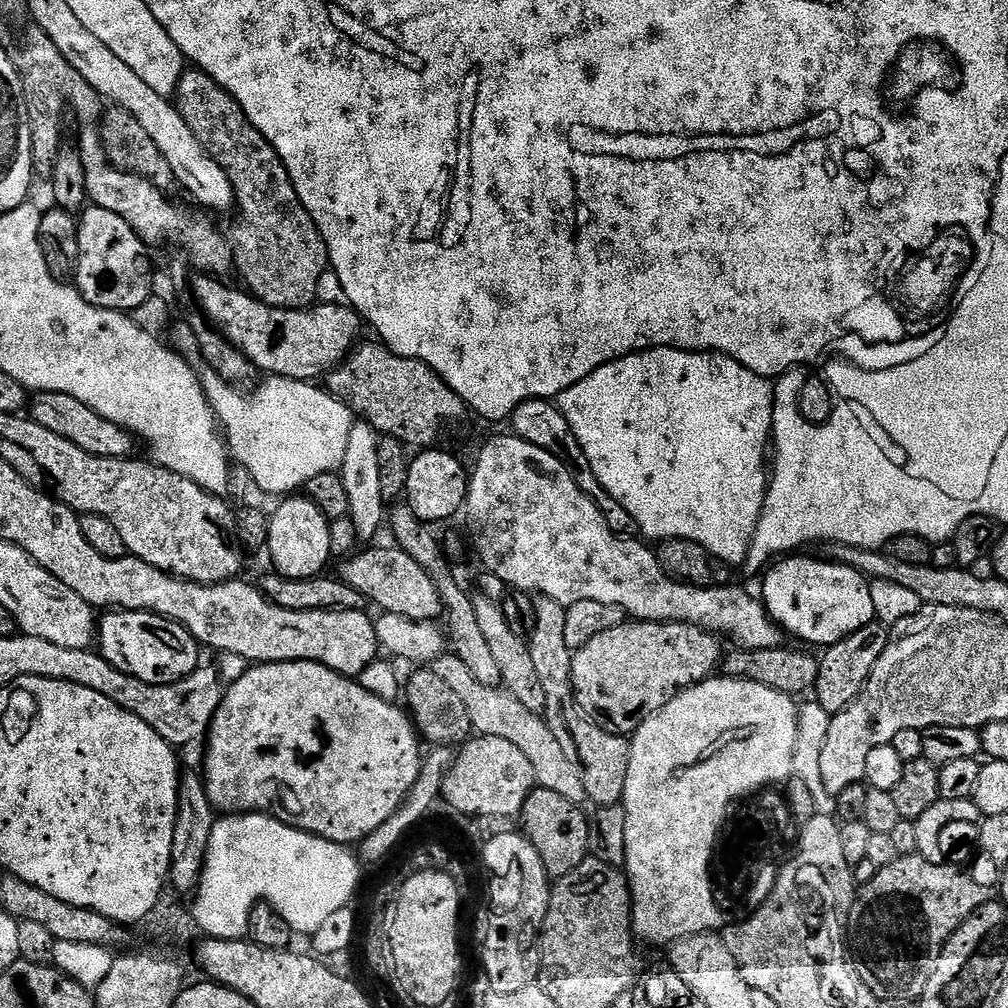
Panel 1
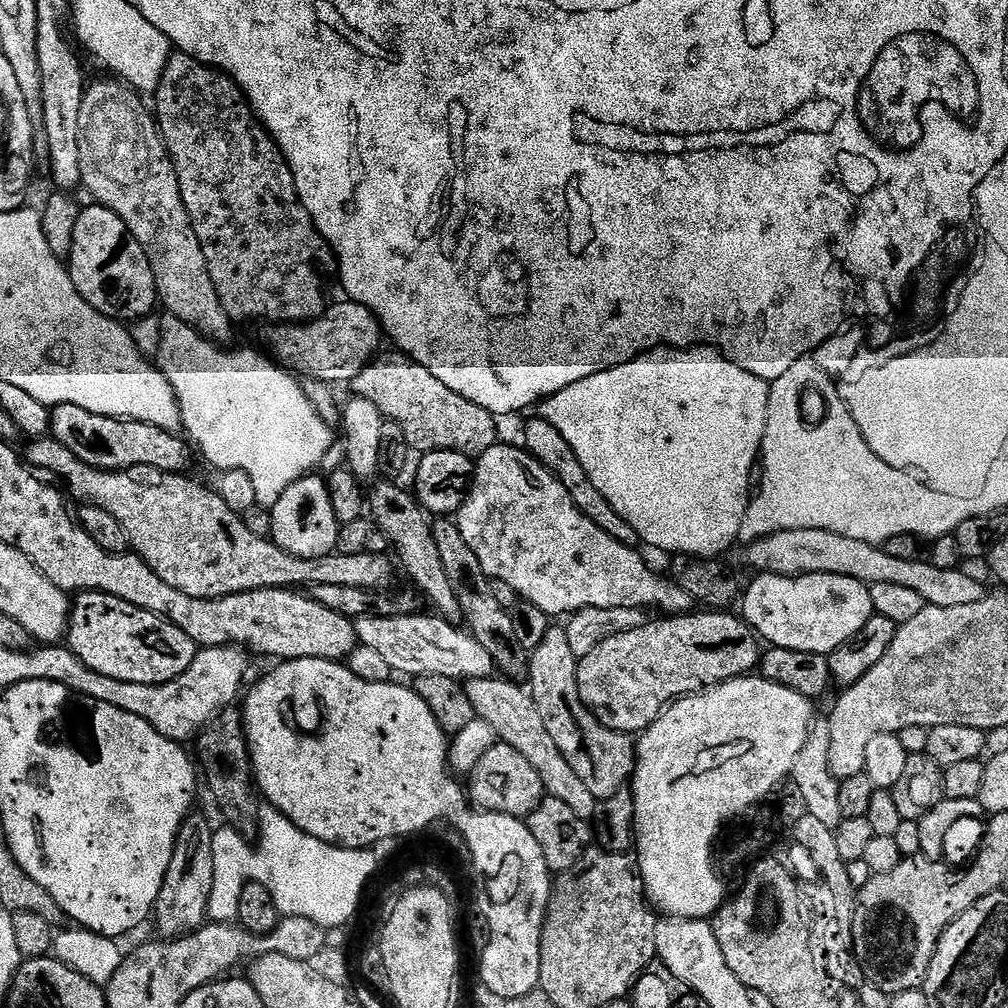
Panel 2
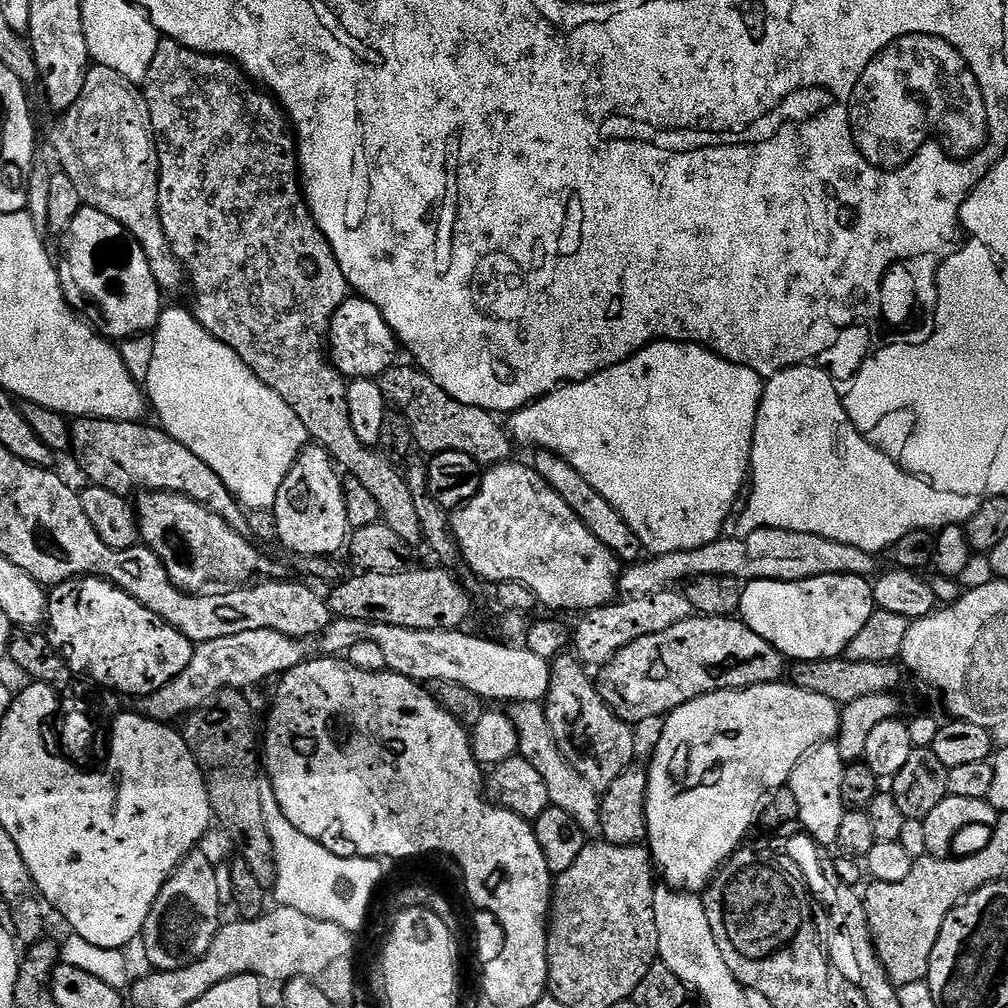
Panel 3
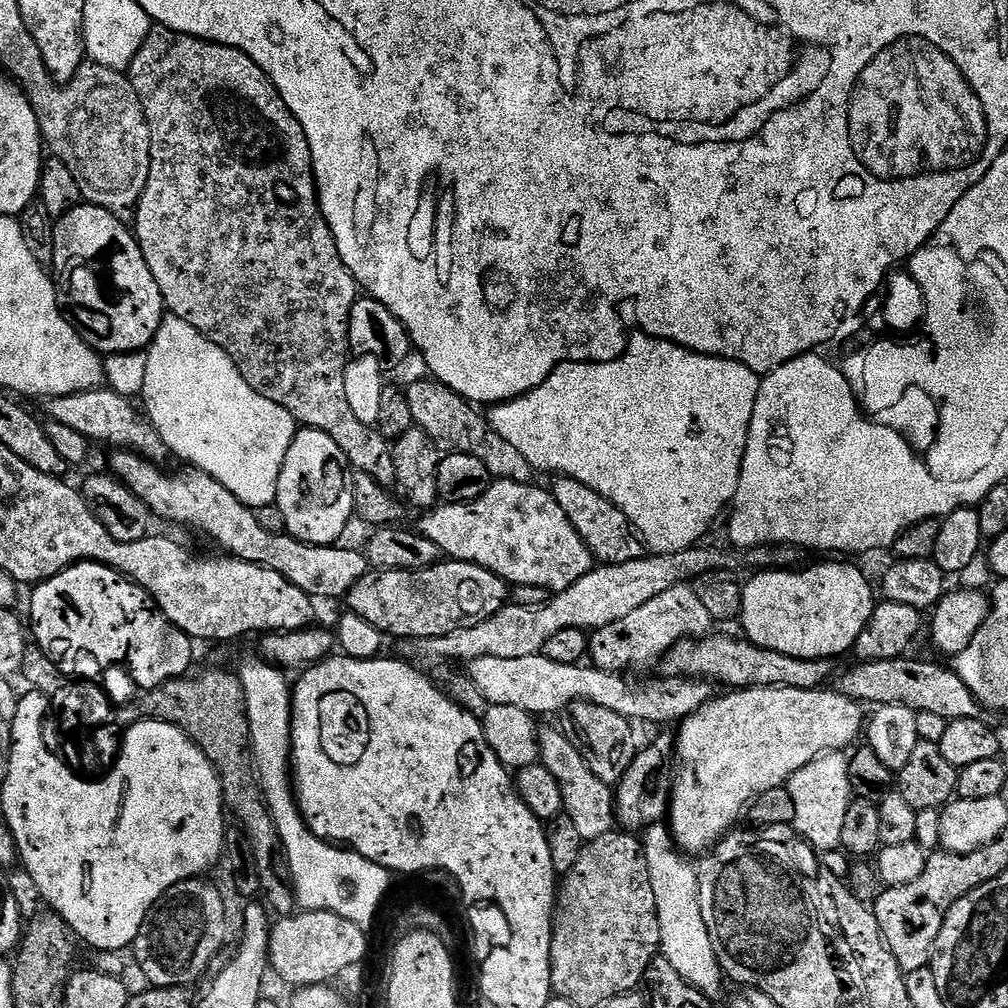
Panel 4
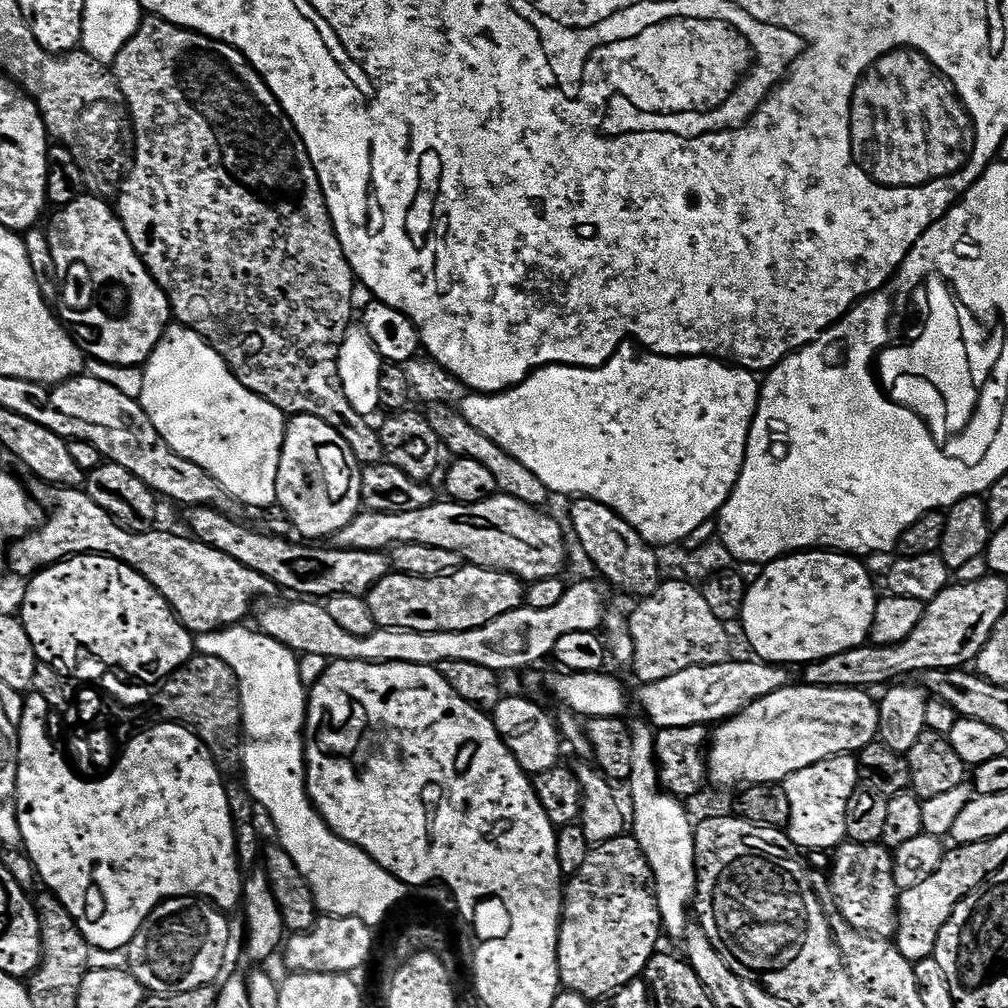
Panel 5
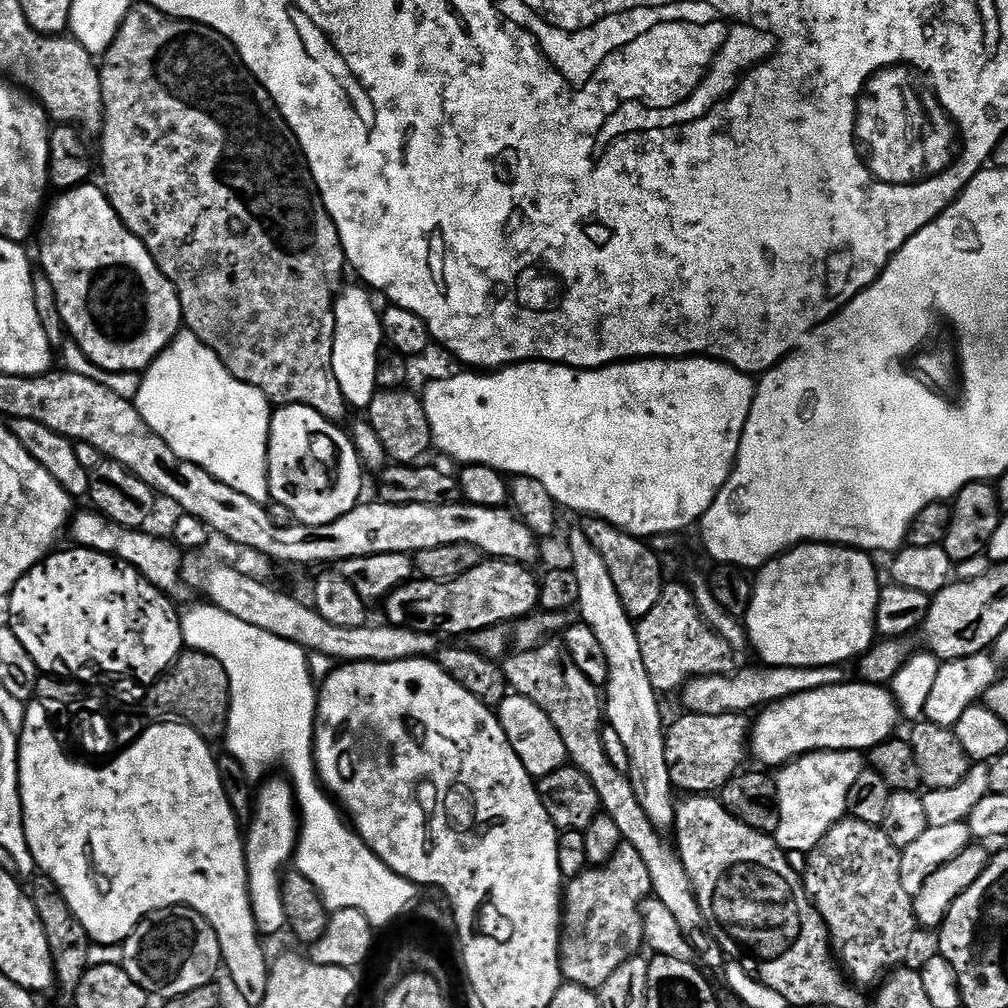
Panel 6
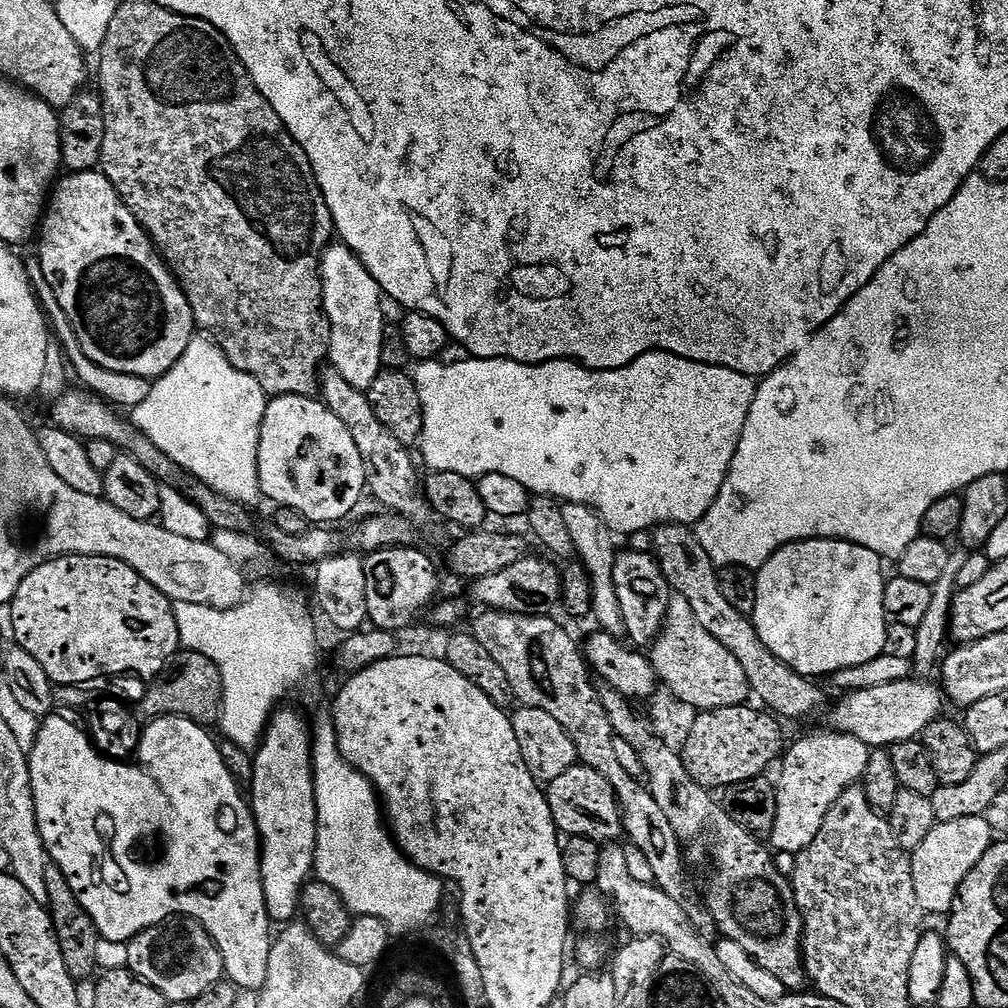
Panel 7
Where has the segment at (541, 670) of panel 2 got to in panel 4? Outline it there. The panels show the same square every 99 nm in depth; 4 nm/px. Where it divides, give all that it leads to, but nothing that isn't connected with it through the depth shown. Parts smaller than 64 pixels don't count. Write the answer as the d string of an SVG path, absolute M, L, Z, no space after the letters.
M576 700L568 705L563 713L562 730L574 742L578 754L610 786L619 784L620 779L626 774L630 762L636 757L638 743L632 733L633 725L622 714L614 714L614 710L606 710L606 706L591 704L588 700Z

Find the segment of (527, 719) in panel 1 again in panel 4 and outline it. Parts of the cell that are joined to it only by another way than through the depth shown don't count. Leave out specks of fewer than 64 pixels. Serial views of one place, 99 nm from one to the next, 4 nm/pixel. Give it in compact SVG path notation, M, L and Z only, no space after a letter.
M541 727L538 735L540 737L539 763L544 764L546 770L550 770L550 774L554 774L554 778L558 780L558 790L562 792L564 803L563 815L568 816L570 822L574 822L578 834L582 834L586 842L594 838L602 838L602 834L613 831L617 827L616 803L610 785L602 782L602 778L598 778L598 774L594 774L594 770L586 766L574 742L570 742L570 738L559 727Z

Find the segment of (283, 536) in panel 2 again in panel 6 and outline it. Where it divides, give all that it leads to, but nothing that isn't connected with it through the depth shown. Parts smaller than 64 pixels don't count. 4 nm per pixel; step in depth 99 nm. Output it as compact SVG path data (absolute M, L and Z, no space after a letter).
M305 404L277 407L268 439L268 494L290 510L295 523L326 526L361 503L365 469L351 435L339 423L322 418Z

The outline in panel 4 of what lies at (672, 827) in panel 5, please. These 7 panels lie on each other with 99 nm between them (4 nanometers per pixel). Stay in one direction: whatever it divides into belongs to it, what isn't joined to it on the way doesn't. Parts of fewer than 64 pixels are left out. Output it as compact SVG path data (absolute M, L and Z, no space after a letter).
M663 823L651 824L643 829L642 843L644 857L650 870L650 886L654 886L654 902L658 910L660 927L659 955L690 986L702 994L719 997L720 987L726 984L726 977L720 967L714 946L710 942L710 930L706 930L706 918L702 918L700 905L700 877L697 869L687 864L685 853L676 847L671 831Z

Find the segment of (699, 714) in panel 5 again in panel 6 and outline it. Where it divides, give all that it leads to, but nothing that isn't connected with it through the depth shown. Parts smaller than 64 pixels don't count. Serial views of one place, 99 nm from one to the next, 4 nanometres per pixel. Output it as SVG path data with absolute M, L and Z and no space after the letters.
M831 664L825 668L759 667L744 669L741 667L735 674L698 676L695 680L688 681L682 689L685 709L698 714L730 714L731 712L748 714L751 713L751 708L760 710L767 705L775 704L777 700L785 700L788 696L810 690L822 690L826 686L838 686L846 680L845 669L838 664Z

